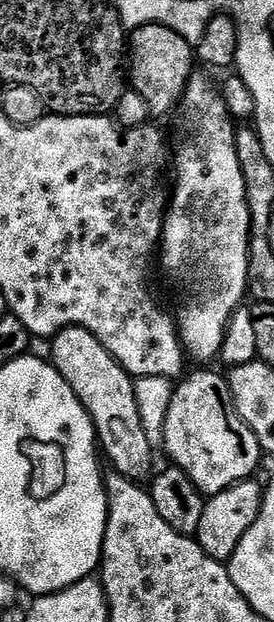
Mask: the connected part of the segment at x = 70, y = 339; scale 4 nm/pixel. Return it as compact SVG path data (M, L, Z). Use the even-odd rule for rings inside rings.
M66 328L57 333L50 344L50 363L55 365L61 378L69 382L73 394L77 394L81 406L85 406L91 416L102 455L111 459L110 467L120 472L126 480L146 481L152 475L153 446L145 434L145 426L141 426L141 414L137 410L135 397L135 380L117 363L113 354L109 354L109 350L105 350L105 346L101 346L101 342L97 342L97 338L89 334L89 330Z

